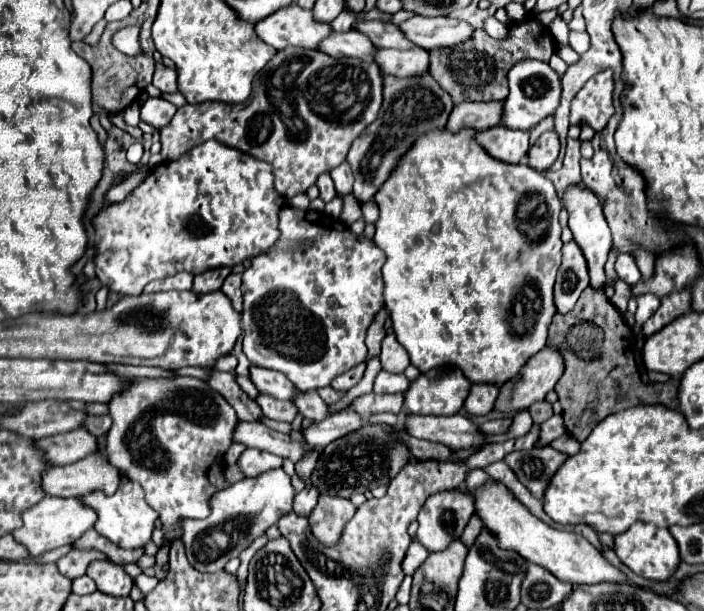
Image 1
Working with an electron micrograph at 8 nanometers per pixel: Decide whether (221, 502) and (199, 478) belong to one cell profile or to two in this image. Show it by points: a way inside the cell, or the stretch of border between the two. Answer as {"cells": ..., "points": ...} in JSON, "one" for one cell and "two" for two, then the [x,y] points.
{"cells":"two","points":[[180,539],[179,522],[183,519],[202,520],[208,517],[210,514],[209,500],[211,500],[212,495],[229,487],[229,485]]}

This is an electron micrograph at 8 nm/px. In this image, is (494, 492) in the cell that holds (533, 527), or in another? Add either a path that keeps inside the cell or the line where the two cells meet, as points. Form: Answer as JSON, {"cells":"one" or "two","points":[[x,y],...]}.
{"cells":"one","points":[[513,510]]}

